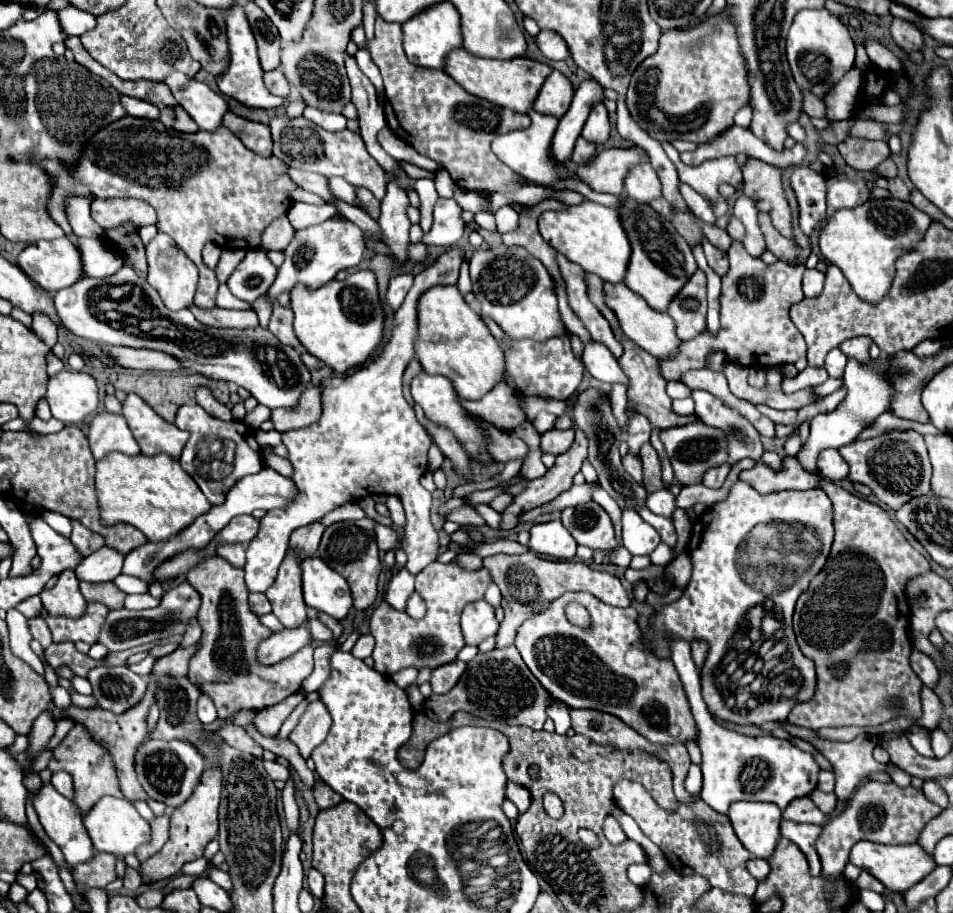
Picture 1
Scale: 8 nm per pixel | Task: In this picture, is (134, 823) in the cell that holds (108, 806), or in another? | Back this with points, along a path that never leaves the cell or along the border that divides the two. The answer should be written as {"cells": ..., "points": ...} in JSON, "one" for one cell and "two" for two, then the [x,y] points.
{"cells":"one","points":[[120,819]]}

